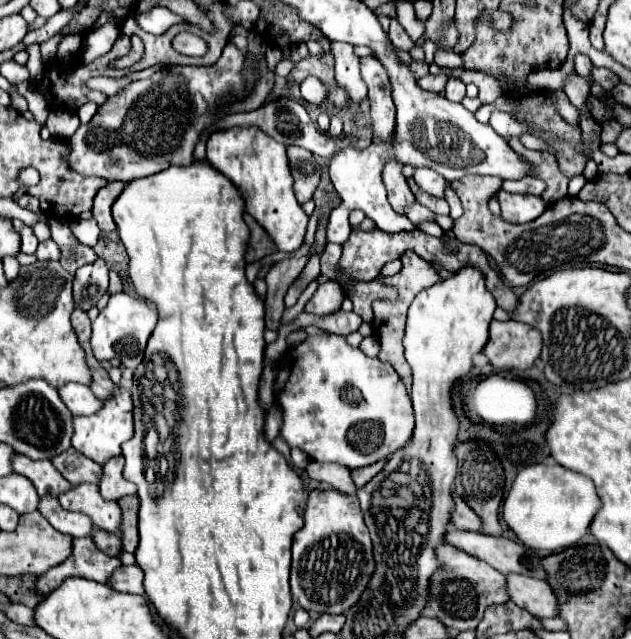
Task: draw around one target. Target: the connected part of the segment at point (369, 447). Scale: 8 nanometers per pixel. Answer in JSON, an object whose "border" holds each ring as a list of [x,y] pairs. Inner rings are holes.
{"border":[[[333,333],[307,335],[305,341],[301,341],[287,354],[290,360],[277,371],[275,401],[283,411],[279,435],[291,449],[301,449],[319,463],[339,463],[349,469],[359,469],[381,459],[389,459],[411,439],[411,399],[399,375],[389,363],[383,363],[377,357],[367,357],[365,353],[361,353],[361,349],[351,347],[343,335]]]}

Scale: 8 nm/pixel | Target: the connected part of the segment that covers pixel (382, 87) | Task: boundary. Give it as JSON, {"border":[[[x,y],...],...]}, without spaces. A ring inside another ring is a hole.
{"border":[[[373,57],[361,59],[361,75],[369,87],[373,139],[389,143],[395,135],[395,105],[391,99],[389,75],[385,67],[381,67],[381,63]]]}

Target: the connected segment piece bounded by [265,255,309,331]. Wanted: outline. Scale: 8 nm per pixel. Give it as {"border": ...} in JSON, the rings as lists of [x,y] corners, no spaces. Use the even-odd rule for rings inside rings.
{"border":[[[285,257],[279,263],[275,263],[269,273],[265,275],[265,283],[267,283],[267,297],[265,297],[265,325],[269,329],[279,329],[279,321],[281,321],[281,313],[285,309],[283,305],[283,297],[289,289],[289,285],[299,277],[299,273],[303,271],[303,267],[307,265],[305,257]]]}

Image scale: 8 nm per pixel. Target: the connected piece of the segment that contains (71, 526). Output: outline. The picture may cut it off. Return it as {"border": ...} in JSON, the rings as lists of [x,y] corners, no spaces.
{"border":[[[45,495],[39,499],[39,513],[61,533],[67,533],[71,537],[87,537],[91,535],[93,521],[85,517],[79,511],[67,511],[63,509],[55,497]]]}

